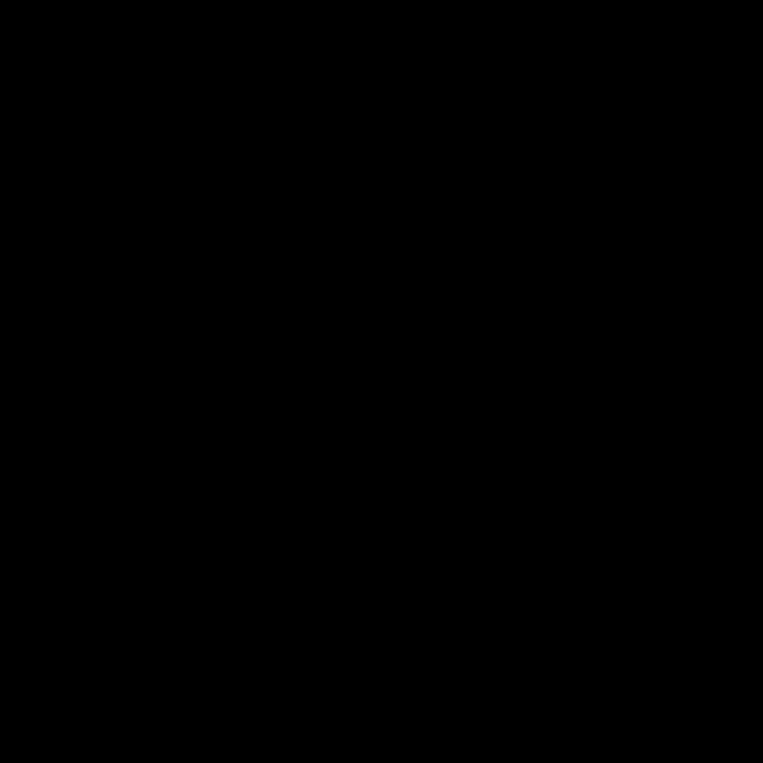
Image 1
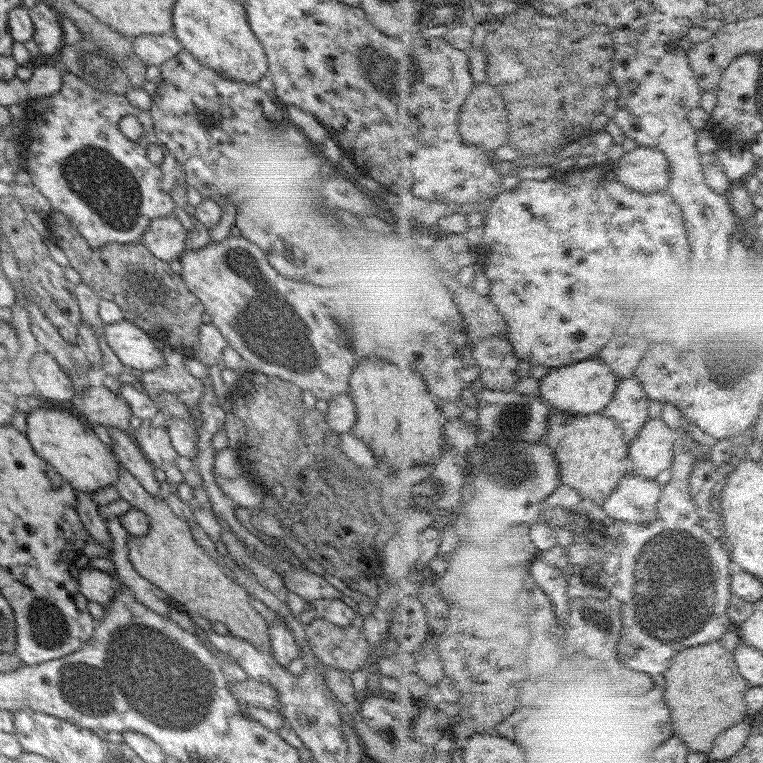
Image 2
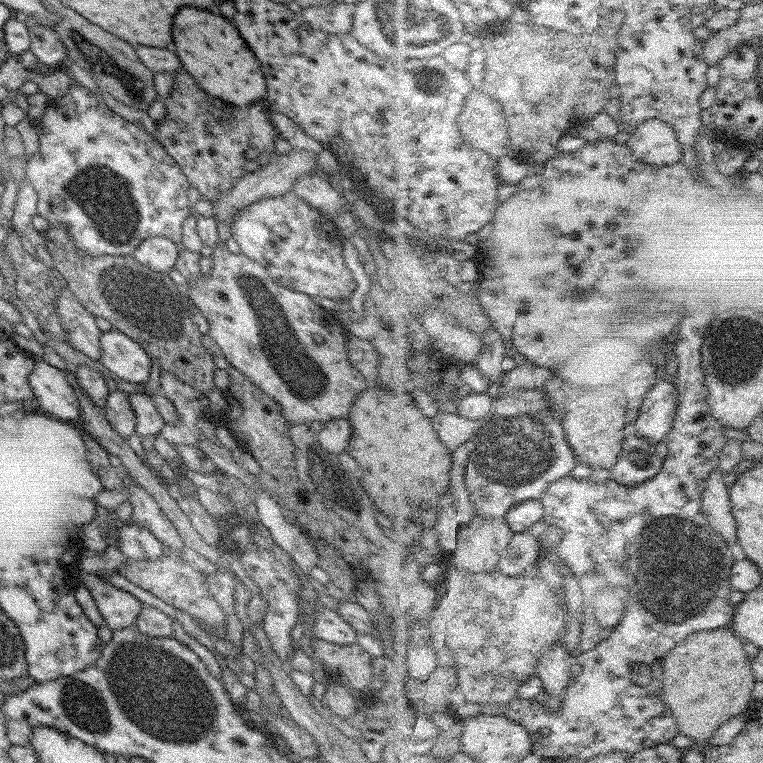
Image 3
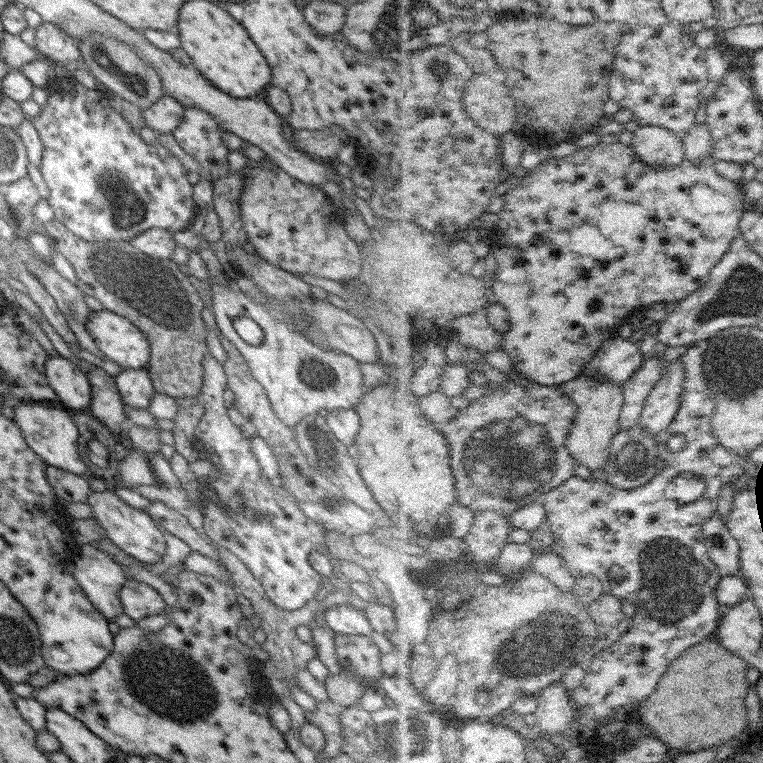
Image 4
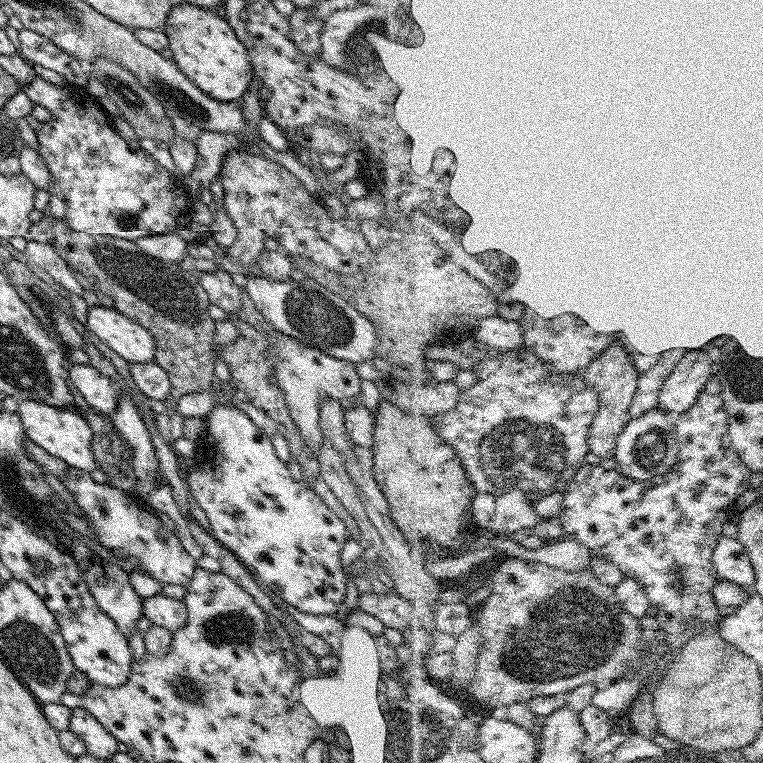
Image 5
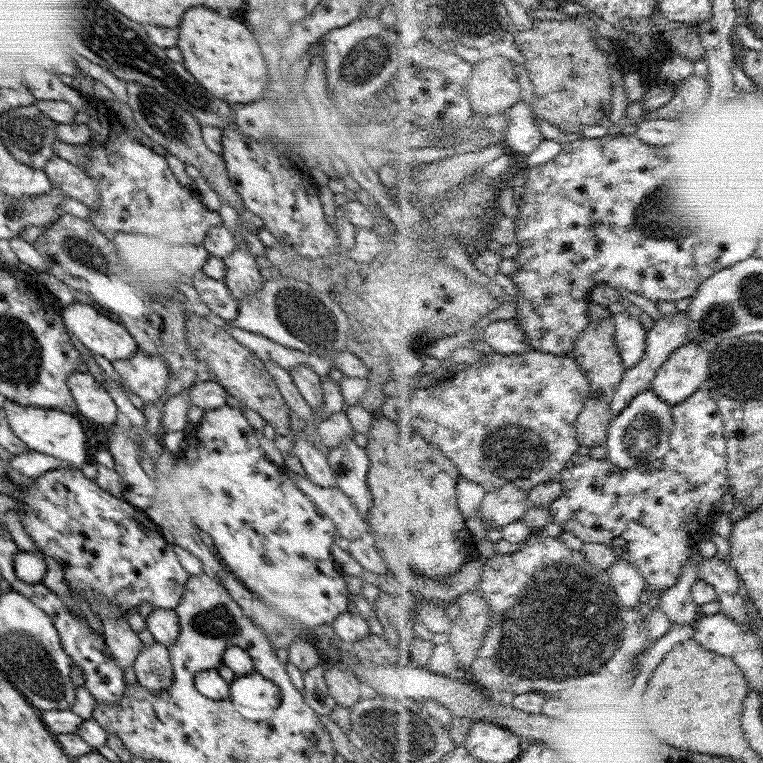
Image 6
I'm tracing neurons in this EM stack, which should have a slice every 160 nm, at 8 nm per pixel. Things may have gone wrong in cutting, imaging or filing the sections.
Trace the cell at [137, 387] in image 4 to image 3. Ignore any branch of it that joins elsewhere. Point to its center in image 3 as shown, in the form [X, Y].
[119, 410]

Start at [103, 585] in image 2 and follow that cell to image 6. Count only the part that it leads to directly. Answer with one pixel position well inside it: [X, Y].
[163, 623]

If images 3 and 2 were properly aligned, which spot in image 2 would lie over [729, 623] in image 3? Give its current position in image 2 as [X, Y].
[726, 636]

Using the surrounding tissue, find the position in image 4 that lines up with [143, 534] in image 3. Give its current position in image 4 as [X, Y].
[146, 521]

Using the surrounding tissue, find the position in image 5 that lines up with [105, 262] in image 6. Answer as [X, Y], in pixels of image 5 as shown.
[118, 262]

